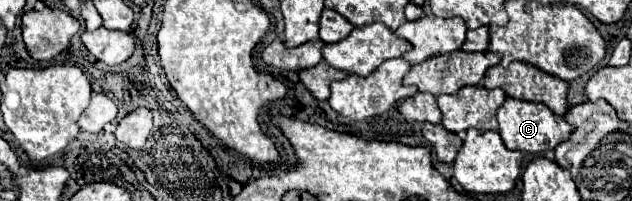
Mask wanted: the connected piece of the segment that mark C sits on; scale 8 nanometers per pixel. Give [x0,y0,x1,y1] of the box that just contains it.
[497,98,573,154]

